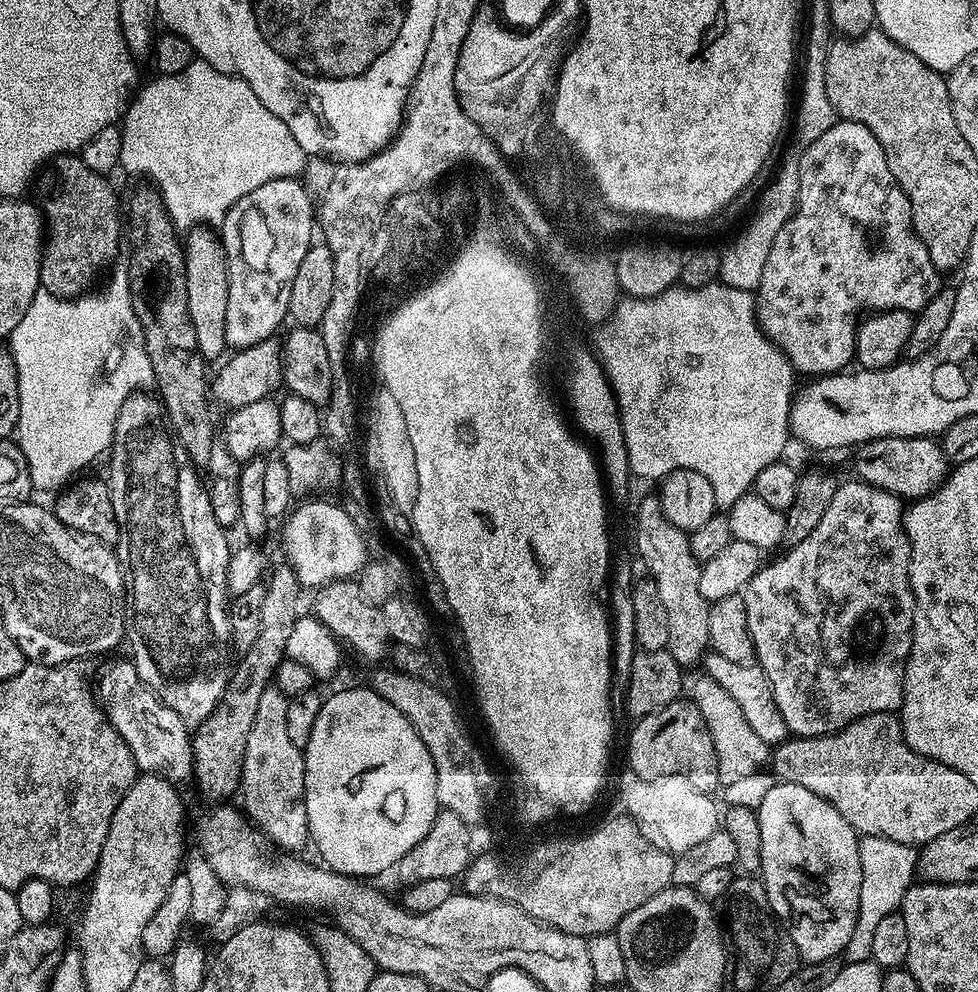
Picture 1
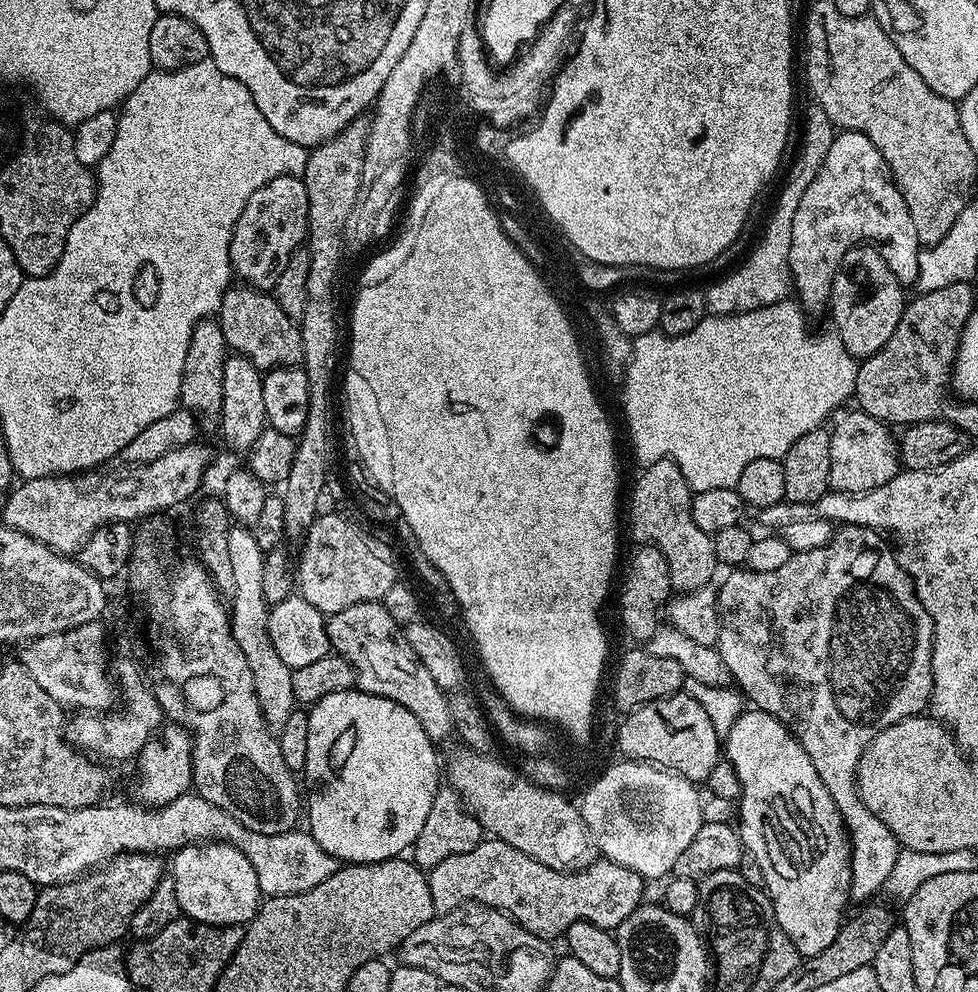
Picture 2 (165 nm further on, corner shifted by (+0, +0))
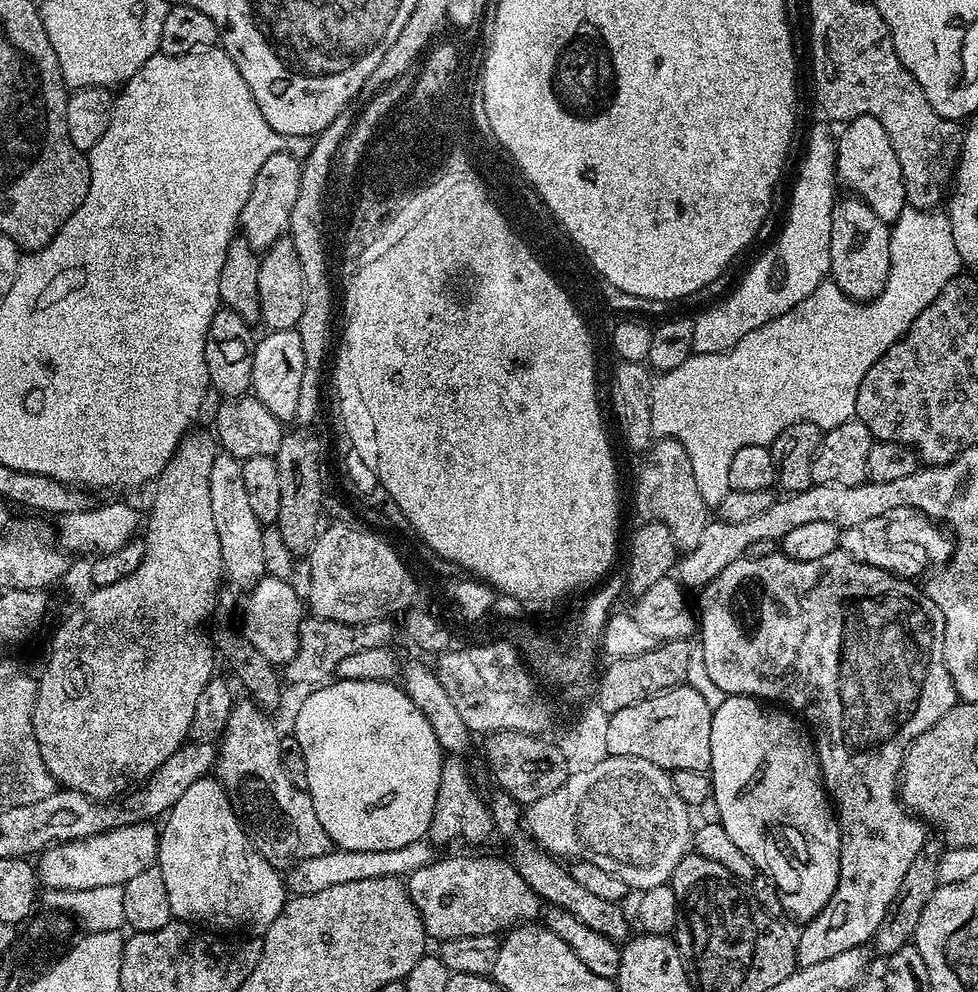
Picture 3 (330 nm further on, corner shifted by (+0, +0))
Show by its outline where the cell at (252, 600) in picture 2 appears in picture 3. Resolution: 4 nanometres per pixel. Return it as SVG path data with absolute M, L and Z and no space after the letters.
M217 454L214 466L210 466L210 506L214 509L214 527L218 530L218 543L222 546L222 562L224 563L224 576L232 580L248 580L255 582L265 575L262 562L262 534L264 528L254 518L254 510L246 495L246 485L242 482L242 463L234 456Z

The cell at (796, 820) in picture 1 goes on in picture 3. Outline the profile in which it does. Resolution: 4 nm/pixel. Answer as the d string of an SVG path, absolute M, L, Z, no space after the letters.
M725 695L722 706L715 708L712 714L710 726L710 758L712 767L710 779L712 781L712 795L718 804L721 820L719 824L730 834L730 838L754 862L757 872L765 872L774 882L774 886L780 892L780 901L787 915L792 915L799 922L807 922L813 916L818 915L822 906L830 902L834 890L838 886L840 877L840 821L834 811L834 805L824 790L824 778L820 775L820 759L816 756L816 746L813 737L806 731L805 725L791 711L771 703L758 700L754 696L730 696Z

